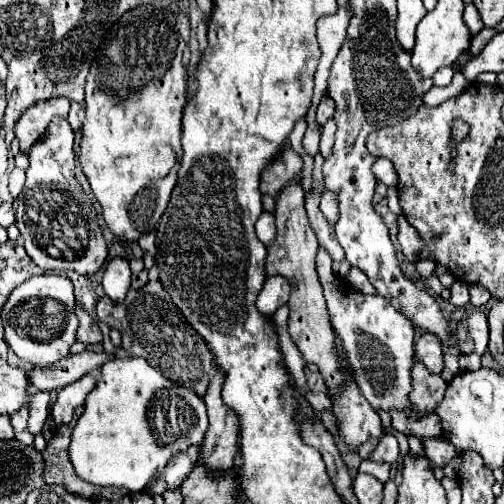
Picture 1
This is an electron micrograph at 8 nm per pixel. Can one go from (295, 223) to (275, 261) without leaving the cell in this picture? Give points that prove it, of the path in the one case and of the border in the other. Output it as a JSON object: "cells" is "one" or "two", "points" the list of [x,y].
{"cells":"one","points":[[294,266]]}

